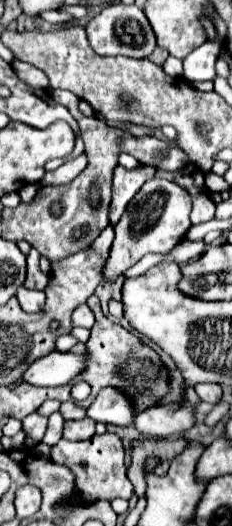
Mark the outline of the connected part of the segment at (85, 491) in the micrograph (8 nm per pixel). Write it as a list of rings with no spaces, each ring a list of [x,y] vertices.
[[[103,433],[103,435],[95,435],[89,441],[67,441],[61,439],[57,445],[51,447],[51,459],[67,465],[77,481],[77,491],[85,501],[97,501],[97,499],[105,499],[105,501],[113,501],[117,497],[121,499],[129,499],[133,495],[133,487],[127,479],[127,467],[125,467],[125,449],[121,439],[115,433]]]

